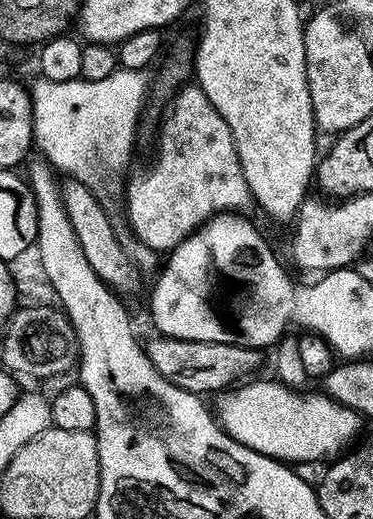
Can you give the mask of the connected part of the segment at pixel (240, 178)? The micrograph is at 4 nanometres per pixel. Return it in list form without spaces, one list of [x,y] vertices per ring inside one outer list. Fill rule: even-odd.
[[[196,84],[182,85],[173,96],[173,107],[157,134],[157,155],[153,163],[149,170],[135,175],[125,190],[125,214],[129,217],[130,228],[137,233],[143,245],[164,252],[173,251],[184,238],[210,220],[226,212],[244,211],[241,209],[251,202],[249,185],[237,155],[233,133],[223,116],[215,112],[211,100],[207,100],[201,87]]]

